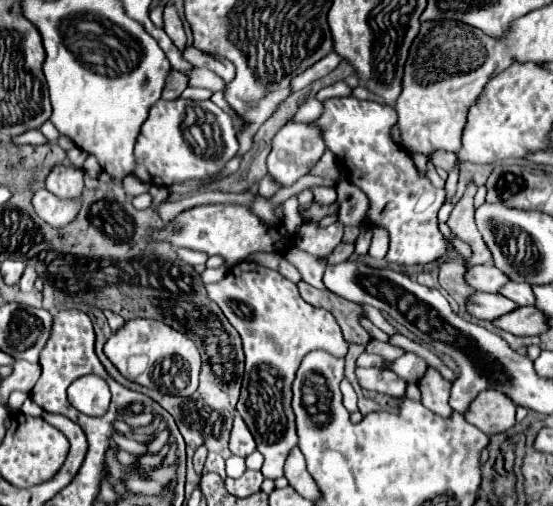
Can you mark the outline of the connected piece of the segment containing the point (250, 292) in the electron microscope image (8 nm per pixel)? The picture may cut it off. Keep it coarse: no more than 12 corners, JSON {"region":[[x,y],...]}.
{"region":[[256,262],[206,292],[242,338],[236,410],[284,476],[292,380],[310,350],[344,358],[328,310]]}

